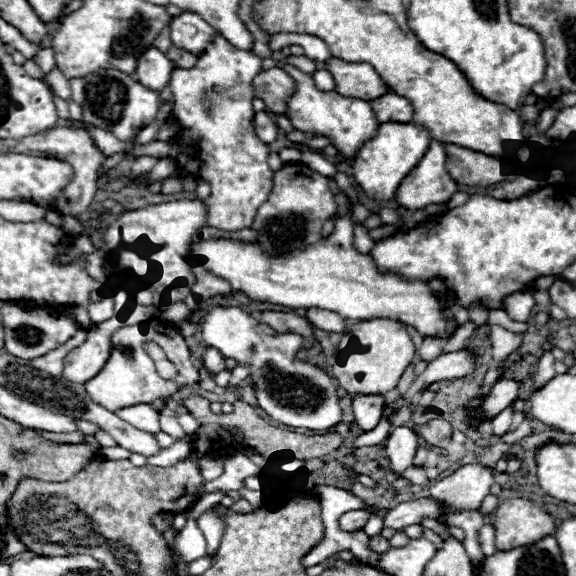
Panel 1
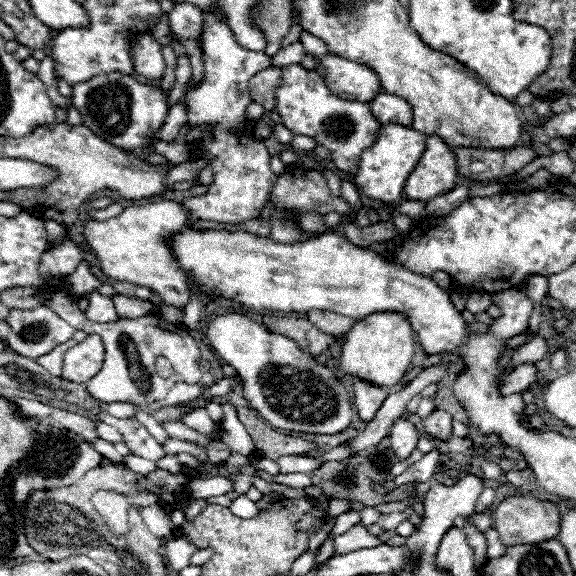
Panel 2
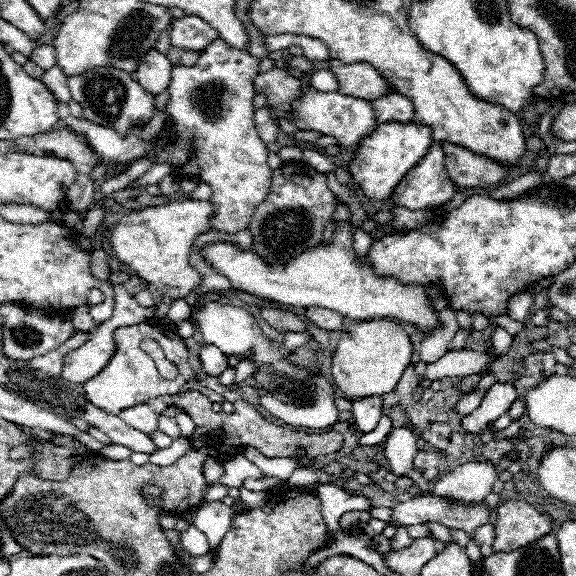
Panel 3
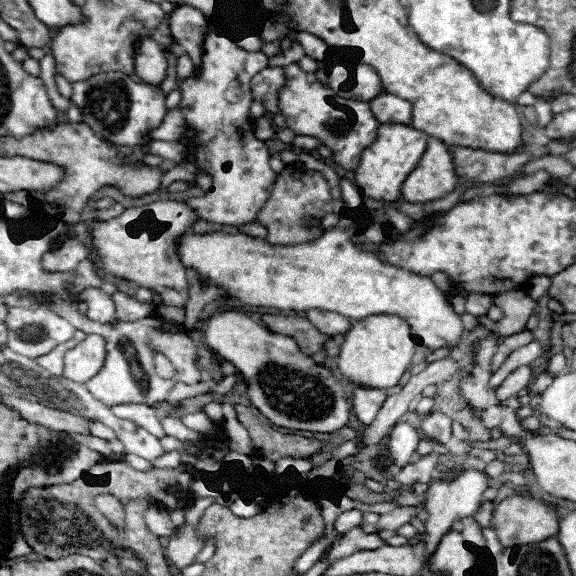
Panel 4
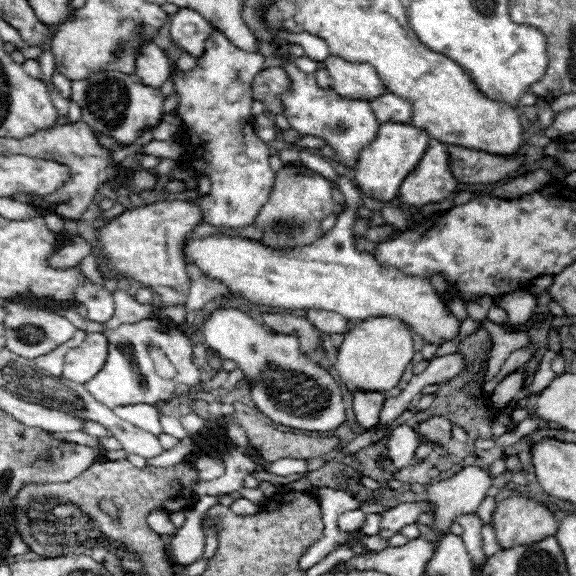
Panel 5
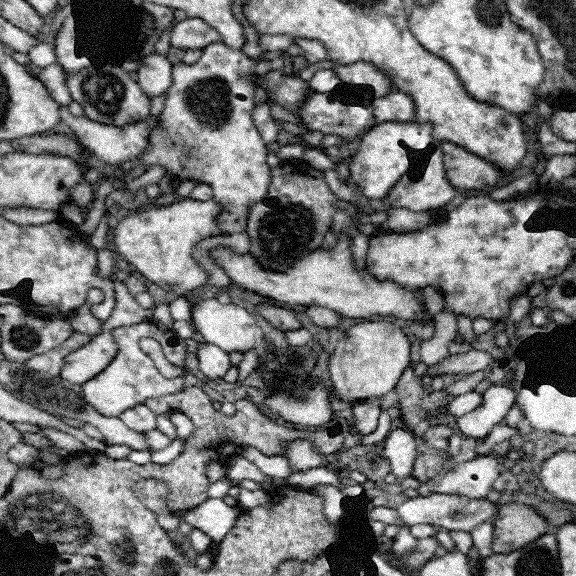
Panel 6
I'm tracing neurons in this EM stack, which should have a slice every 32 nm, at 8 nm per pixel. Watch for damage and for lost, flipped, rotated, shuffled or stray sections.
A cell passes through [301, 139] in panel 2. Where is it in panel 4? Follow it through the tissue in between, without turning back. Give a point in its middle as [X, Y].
[308, 143]

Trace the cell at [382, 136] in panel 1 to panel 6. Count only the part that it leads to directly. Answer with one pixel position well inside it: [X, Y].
[387, 152]

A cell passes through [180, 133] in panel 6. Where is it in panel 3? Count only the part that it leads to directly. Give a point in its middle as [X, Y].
[213, 141]

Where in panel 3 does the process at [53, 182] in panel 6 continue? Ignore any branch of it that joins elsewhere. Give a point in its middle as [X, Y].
[5, 179]

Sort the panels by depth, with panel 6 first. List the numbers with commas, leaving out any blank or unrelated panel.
6, 3, 1, 5, 4, 2

